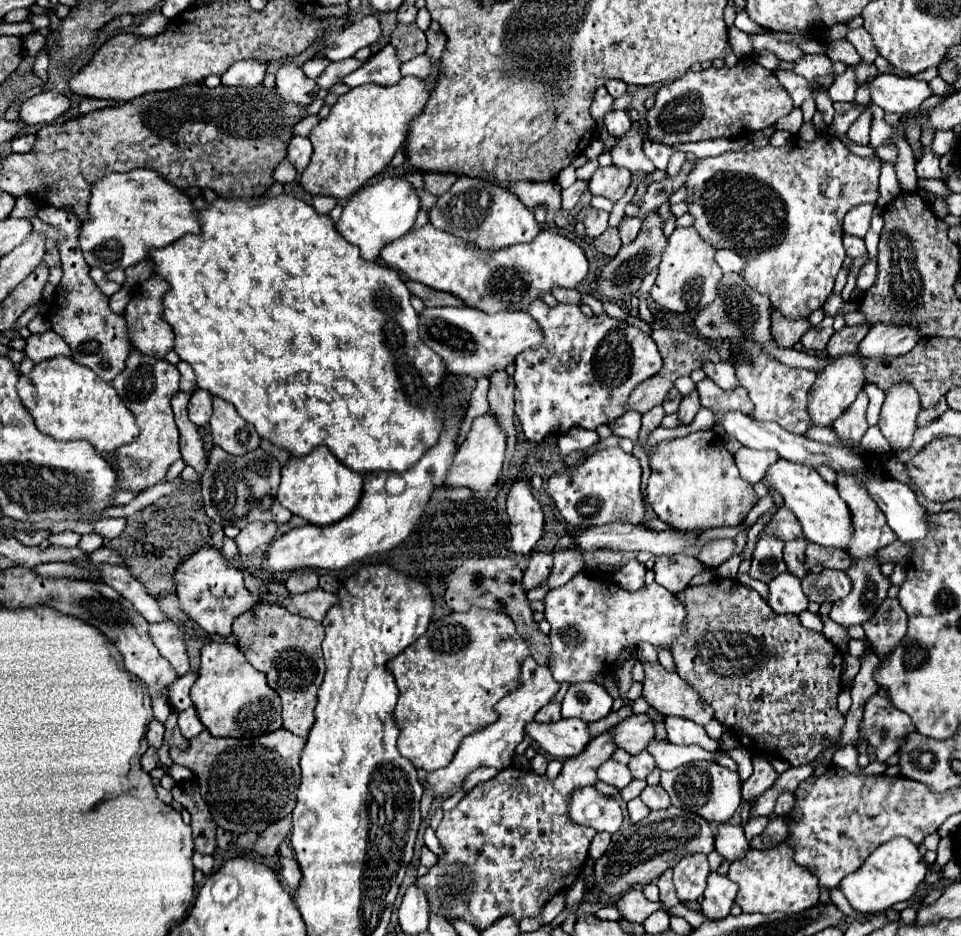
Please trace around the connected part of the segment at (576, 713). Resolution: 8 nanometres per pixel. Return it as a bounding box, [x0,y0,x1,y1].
[562,684,612,722]

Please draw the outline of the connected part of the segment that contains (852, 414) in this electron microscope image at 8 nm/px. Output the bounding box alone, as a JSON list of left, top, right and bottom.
[832,392,868,444]

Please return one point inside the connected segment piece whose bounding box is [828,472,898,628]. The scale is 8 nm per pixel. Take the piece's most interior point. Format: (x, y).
(870, 532)

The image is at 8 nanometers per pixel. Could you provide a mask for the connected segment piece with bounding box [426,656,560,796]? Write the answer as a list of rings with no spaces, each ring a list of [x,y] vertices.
[[[530,656],[524,658],[520,670],[522,670],[522,672],[520,672],[520,678],[518,678],[518,682],[520,682],[518,688],[512,690],[512,692],[508,692],[508,694],[496,704],[496,706],[502,706],[502,714],[498,716],[498,720],[496,720],[492,726],[476,732],[474,736],[464,738],[462,744],[460,744],[460,750],[458,750],[456,756],[454,756],[454,760],[452,760],[446,768],[436,770],[436,772],[432,772],[432,774],[426,776],[428,784],[434,788],[434,792],[436,792],[438,796],[448,794],[452,788],[460,786],[460,784],[466,780],[466,776],[468,776],[472,770],[480,768],[480,766],[492,766],[492,768],[496,768],[496,770],[502,770],[502,768],[512,766],[514,748],[516,748],[516,746],[522,742],[522,738],[524,738],[524,726],[526,726],[526,724],[534,718],[534,714],[536,714],[544,704],[548,704],[548,702],[558,694],[558,690],[560,690],[560,684],[552,678],[550,668],[538,666],[536,660],[532,660]]]

